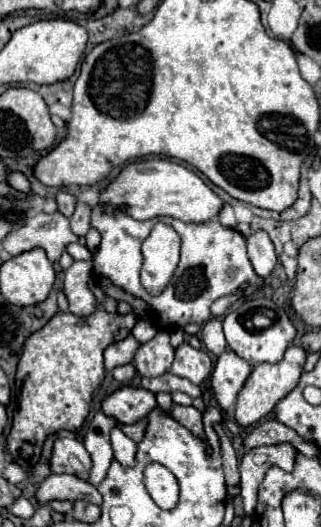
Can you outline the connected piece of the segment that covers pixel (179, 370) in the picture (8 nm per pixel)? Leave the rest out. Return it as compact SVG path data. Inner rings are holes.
M183 343L175 349L175 361L173 361L173 375L185 377L195 385L201 385L213 370L213 363L205 351L193 349L191 345Z

